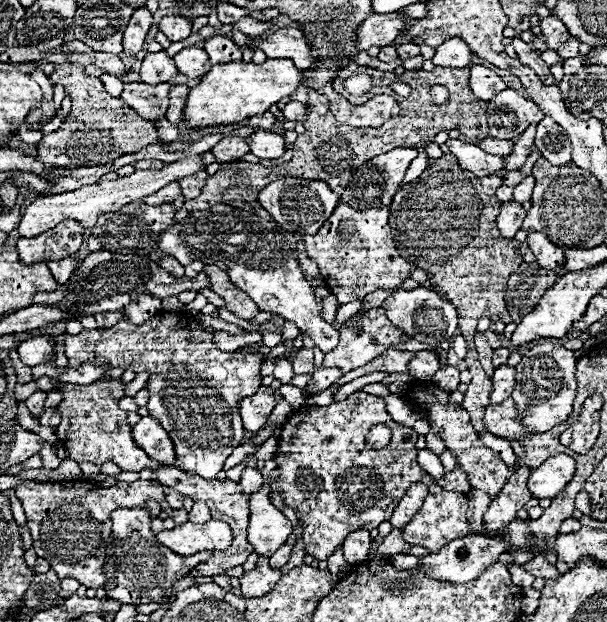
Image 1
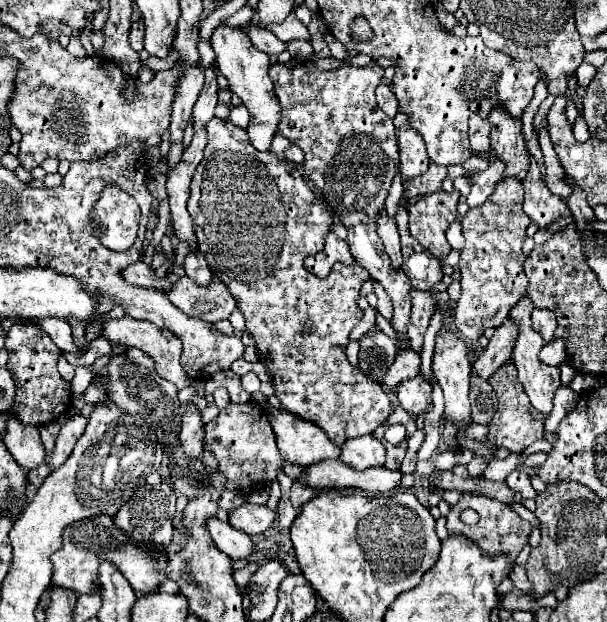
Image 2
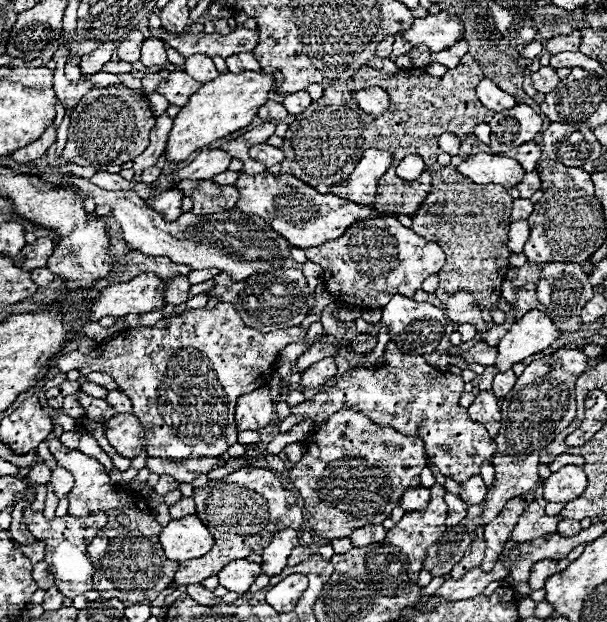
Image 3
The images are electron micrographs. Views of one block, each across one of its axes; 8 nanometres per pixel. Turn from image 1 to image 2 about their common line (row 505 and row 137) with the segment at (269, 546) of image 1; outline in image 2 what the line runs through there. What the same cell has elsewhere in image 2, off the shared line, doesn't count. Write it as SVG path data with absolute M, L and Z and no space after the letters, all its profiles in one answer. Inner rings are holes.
M220 24L212 32L210 42L212 42L212 48L216 52L216 64L220 68L220 74L224 74L228 78L230 90L234 94L238 94L242 98L244 106L250 110L250 116L254 120L248 124L248 136L250 136L252 146L260 152L270 150L270 142L272 142L276 128L278 128L278 122L280 122L280 104L276 102L274 86L272 86L270 76L268 76L268 68L270 68L268 54L254 48L244 30L228 26L228 24Z

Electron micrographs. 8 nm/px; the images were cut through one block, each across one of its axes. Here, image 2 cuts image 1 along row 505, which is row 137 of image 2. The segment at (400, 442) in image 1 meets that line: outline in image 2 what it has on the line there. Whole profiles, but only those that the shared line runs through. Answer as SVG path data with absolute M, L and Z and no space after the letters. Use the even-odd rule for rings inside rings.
M300 58L286 64L272 64L270 78L282 108L278 134L288 138L304 152L304 174L310 184L322 192L322 200L332 206L334 214L348 230L352 256L384 286L392 304L392 326L398 336L406 336L410 316L410 280L390 266L382 240L376 232L376 220L384 208L388 188L400 168L400 148L392 118L382 112L374 98L376 86L384 78L384 68L370 62L368 66L340 66L334 70L310 70Z

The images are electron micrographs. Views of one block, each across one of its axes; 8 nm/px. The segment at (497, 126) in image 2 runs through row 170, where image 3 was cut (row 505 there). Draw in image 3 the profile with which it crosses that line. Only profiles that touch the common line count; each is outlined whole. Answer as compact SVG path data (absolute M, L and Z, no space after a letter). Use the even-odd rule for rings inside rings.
M512 498L504 510L488 524L484 526L484 540L486 540L486 556L480 564L480 568L484 572L492 570L492 566L496 564L496 558L500 556L500 552L504 550L516 522L518 522L518 516L524 512L524 506L526 506L526 500L522 498Z

